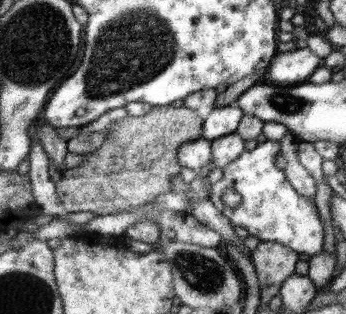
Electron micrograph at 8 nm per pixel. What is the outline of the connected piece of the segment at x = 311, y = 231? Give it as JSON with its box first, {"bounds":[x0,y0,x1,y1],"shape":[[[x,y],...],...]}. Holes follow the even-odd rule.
{"bounds":[209,140,324,257],"shape":[[[266,140],[252,150],[245,150],[234,162],[223,166],[222,178],[211,184],[209,199],[230,220],[232,226],[242,226],[250,236],[256,236],[264,242],[277,242],[300,254],[314,257],[324,250],[324,225],[313,198],[304,198],[298,194],[285,171],[274,164],[280,147],[279,142]],[[227,188],[234,188],[242,196],[242,202],[236,208],[226,208],[220,200],[222,190]]]}

